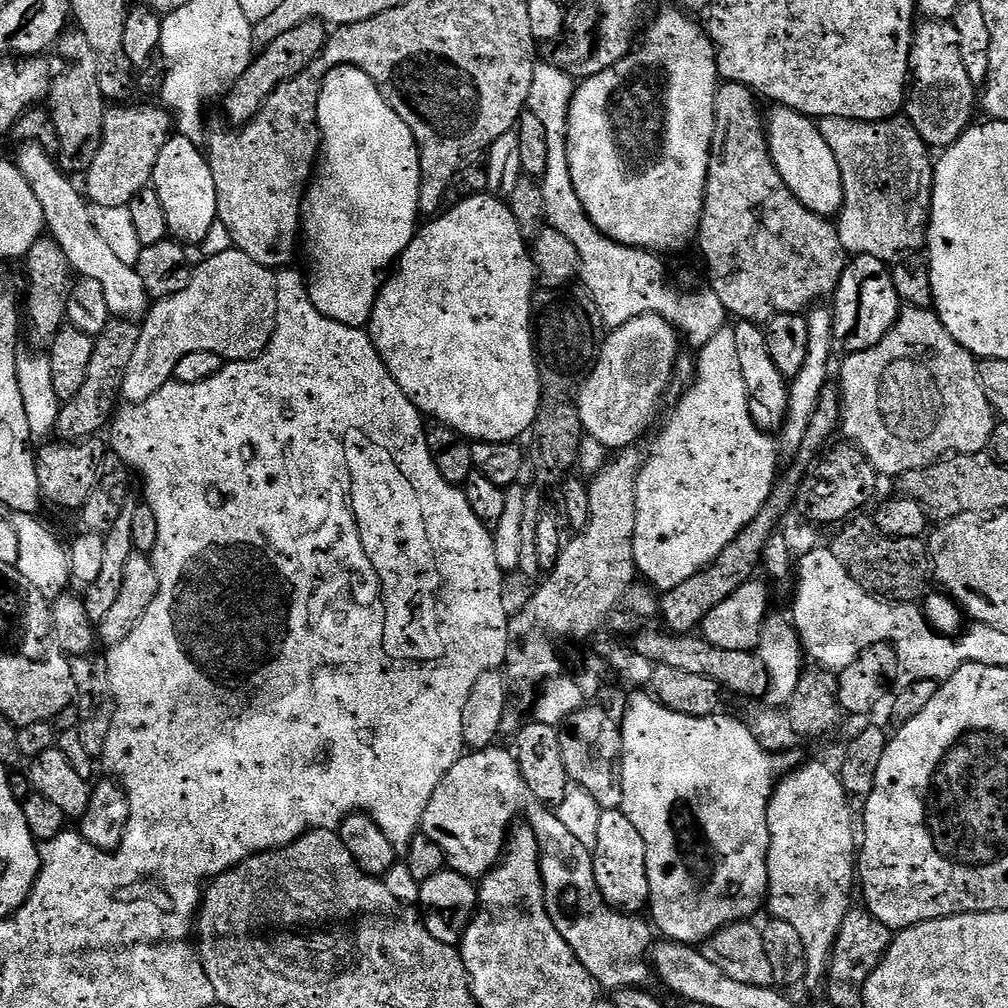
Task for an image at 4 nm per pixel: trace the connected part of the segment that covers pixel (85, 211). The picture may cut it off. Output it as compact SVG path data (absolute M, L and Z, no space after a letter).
M27 142L21 143L20 146L20 153L14 156L14 163L26 178L26 182L30 182L34 196L38 198L44 211L47 235L56 240L58 246L62 246L62 254L66 254L73 273L80 278L89 276L94 278L94 282L102 282L106 306L110 306L115 319L139 321L147 316L150 297L146 285L142 283L136 267L126 266L126 262L114 255L102 234L98 234L98 229L94 227L92 208L85 193L81 189L79 192L68 181L71 180L69 173L61 169L42 146Z

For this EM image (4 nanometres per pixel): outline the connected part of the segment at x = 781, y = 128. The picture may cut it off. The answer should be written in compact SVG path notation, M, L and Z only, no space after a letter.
M776 106L771 110L772 117L766 120L768 152L782 182L786 182L806 210L825 218L835 217L844 205L842 174L838 170L838 158L834 158L834 150L826 146L817 121L789 108Z

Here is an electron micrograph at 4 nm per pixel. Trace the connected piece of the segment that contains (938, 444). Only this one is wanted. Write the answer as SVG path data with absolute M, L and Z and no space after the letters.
M905 307L894 322L894 326L886 334L886 338L882 338L882 342L878 342L878 346L874 346L865 352L847 353L843 358L845 359L844 365L840 368L840 381L838 381L838 387L842 397L842 436L844 432L843 439L855 444L856 448L868 459L870 466L874 466L874 470L881 477L893 476L893 478L899 478L906 475L910 470L925 468L936 463L937 460L943 460L949 454L974 456L983 453L987 449L988 443L991 440L992 431L998 425L998 417L992 411L992 407L980 385L980 379L976 373L977 357L973 356L971 352L966 351L944 329L935 311L926 308Z

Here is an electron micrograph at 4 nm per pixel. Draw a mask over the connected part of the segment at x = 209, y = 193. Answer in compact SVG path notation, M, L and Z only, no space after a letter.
M169 135L166 146L162 146L162 154L158 154L158 162L154 162L150 187L157 192L162 210L166 210L169 237L185 246L203 245L206 234L210 234L210 226L218 223L218 194L205 149L182 135Z

